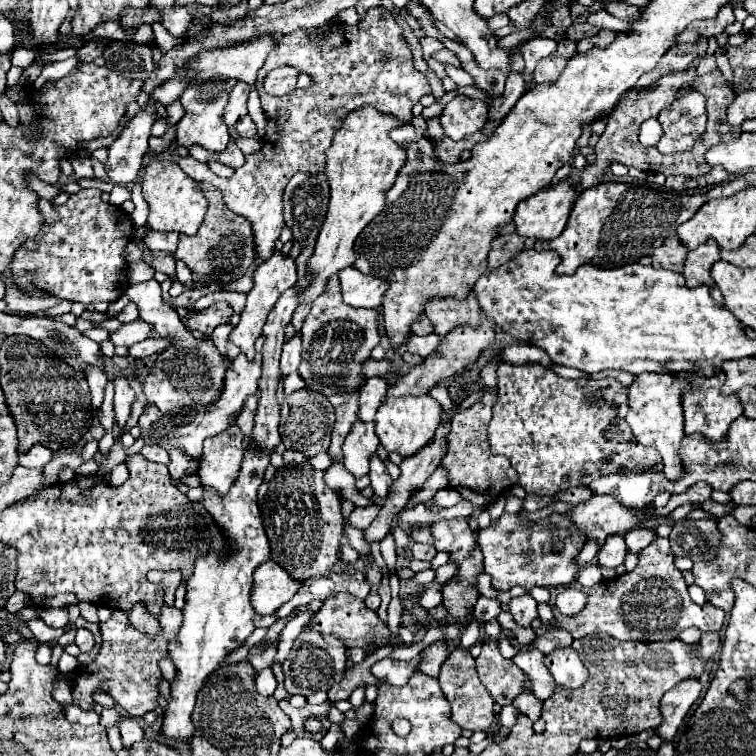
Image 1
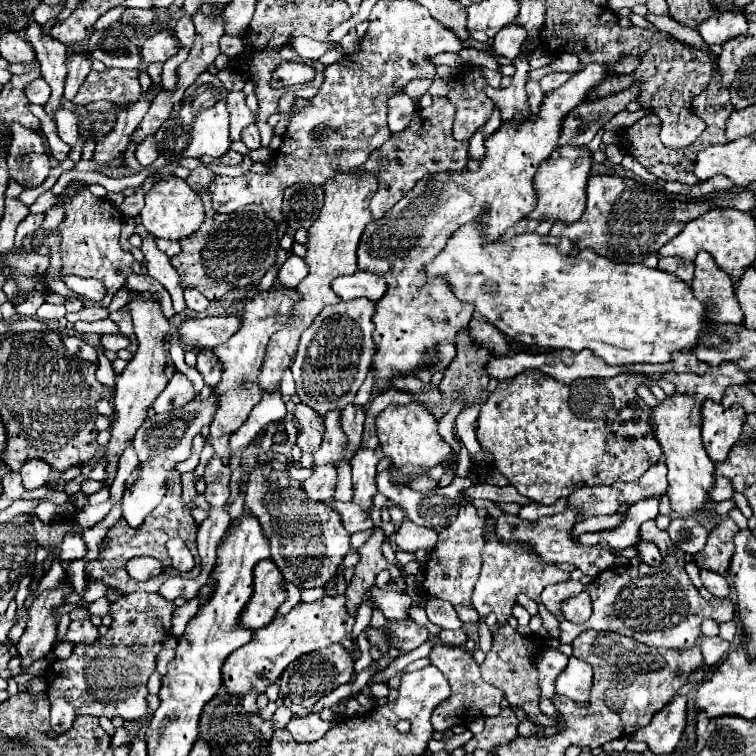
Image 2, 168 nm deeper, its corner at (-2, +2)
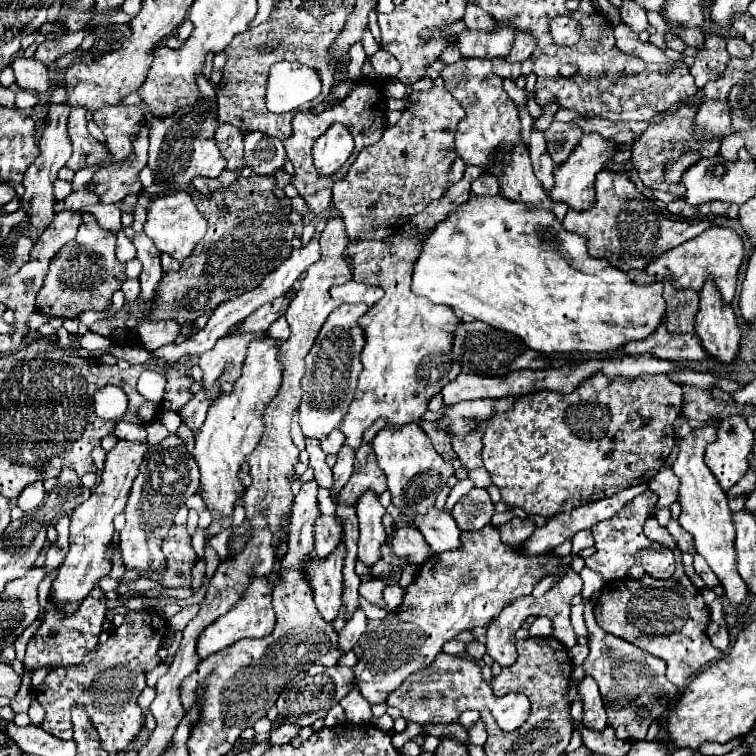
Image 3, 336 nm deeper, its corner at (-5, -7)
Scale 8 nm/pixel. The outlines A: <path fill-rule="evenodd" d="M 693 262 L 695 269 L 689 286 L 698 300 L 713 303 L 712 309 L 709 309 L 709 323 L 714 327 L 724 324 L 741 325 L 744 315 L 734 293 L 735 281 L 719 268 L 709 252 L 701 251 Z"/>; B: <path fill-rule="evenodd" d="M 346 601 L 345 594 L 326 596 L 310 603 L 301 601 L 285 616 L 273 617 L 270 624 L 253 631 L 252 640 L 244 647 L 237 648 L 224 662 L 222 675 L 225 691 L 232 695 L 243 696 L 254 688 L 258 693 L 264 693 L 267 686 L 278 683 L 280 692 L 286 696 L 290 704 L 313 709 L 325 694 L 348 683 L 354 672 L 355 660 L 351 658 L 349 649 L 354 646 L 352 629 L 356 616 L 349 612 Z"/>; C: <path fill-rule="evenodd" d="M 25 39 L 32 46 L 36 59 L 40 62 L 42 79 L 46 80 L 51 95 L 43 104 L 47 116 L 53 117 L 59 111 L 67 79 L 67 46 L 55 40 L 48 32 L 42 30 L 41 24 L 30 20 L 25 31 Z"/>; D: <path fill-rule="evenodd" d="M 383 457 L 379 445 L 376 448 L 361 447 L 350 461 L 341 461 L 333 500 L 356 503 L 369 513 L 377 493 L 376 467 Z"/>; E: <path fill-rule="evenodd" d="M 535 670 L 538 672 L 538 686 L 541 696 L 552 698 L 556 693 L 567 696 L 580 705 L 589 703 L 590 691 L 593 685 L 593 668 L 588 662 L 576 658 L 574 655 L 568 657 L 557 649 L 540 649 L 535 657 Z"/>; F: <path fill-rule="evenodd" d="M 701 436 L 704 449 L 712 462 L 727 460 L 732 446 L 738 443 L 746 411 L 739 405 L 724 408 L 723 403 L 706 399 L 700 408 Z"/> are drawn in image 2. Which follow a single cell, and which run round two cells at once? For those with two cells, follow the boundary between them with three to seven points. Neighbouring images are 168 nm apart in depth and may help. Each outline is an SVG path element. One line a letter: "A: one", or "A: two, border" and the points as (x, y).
A: one
B: two, border (349, 648), (341, 642), (334, 642), (300, 655), (281, 672), (278, 682)
C: one
D: two, border (349, 461), (350, 485), (352, 489), (351, 501)
E: two, border (569, 657), (563, 669), (555, 677), (554, 689), (557, 692)
F: one

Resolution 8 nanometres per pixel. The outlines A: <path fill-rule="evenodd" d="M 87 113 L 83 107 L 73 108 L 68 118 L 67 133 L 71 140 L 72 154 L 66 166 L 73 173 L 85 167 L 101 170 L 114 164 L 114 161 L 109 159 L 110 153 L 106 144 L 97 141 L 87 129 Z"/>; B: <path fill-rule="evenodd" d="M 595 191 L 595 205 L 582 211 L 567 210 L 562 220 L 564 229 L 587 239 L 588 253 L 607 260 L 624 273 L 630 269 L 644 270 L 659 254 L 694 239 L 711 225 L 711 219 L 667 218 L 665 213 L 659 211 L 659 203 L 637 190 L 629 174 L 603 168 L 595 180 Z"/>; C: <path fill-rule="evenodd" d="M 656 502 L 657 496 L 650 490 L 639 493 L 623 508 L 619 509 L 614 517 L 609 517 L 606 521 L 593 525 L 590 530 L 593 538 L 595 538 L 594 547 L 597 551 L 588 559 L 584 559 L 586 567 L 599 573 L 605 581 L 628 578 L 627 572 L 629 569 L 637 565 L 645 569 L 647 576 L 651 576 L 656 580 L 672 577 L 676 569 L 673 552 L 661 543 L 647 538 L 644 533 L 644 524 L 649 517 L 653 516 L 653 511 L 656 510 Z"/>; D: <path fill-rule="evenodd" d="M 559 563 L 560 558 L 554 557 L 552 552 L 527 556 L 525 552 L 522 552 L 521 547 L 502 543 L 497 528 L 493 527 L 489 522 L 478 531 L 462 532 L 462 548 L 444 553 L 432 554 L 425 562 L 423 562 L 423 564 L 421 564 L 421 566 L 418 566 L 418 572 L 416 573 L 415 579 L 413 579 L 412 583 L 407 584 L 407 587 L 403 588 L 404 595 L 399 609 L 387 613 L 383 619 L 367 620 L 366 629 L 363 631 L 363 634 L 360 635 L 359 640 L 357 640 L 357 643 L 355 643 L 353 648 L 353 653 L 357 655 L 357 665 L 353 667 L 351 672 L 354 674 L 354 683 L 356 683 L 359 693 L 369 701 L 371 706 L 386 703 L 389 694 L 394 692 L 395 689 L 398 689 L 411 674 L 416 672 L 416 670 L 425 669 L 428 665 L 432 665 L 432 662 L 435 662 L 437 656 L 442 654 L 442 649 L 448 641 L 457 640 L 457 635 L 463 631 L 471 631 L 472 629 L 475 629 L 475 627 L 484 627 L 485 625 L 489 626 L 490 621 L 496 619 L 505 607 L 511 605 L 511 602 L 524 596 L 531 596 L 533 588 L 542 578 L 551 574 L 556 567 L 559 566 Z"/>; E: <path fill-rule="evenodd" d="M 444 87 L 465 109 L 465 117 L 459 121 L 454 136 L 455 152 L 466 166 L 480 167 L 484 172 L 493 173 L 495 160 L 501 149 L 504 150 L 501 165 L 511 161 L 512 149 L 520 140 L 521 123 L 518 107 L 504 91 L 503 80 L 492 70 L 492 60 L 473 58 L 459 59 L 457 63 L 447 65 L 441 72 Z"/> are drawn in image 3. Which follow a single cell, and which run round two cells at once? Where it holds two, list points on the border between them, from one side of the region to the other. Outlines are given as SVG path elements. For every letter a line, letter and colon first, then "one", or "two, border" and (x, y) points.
A: one
B: one
C: one
D: one
E: one

